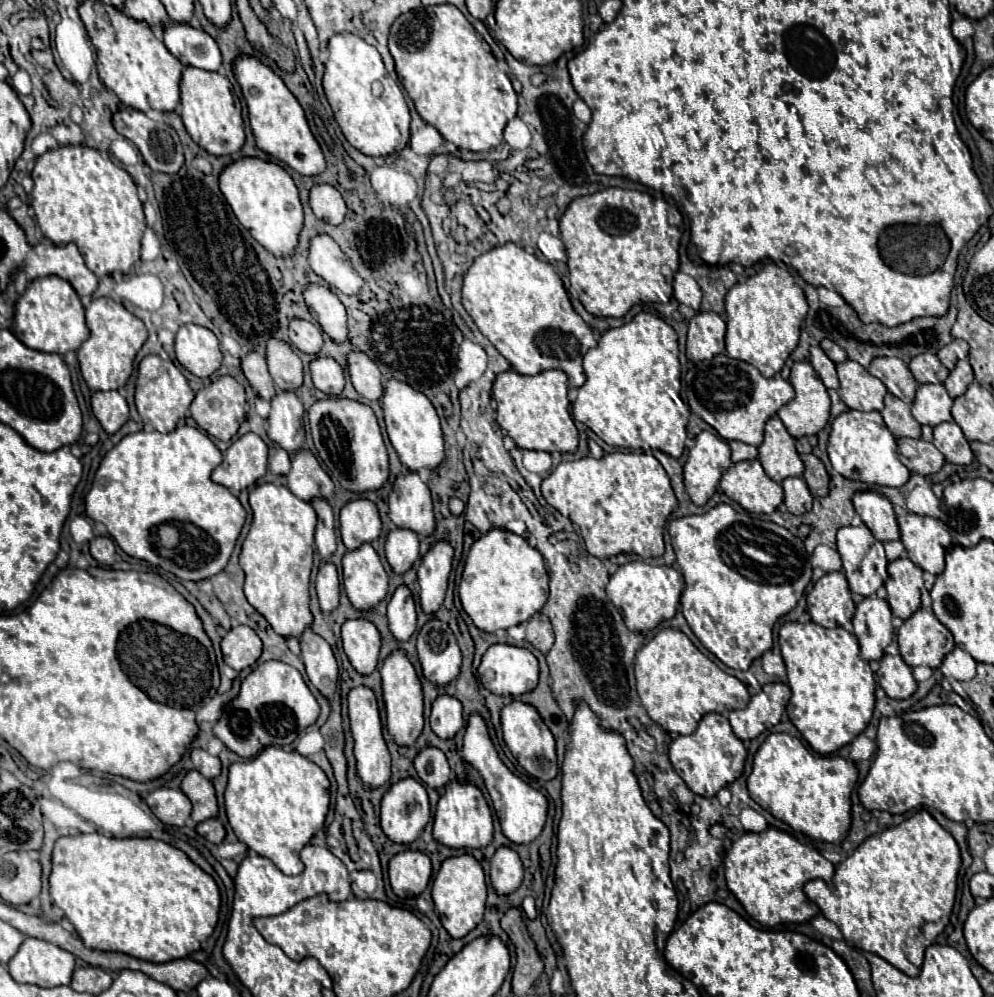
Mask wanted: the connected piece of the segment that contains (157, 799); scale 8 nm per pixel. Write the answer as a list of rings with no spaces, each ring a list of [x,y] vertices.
[[[156,789],[146,797],[146,803],[164,825],[182,827],[192,813],[190,799],[180,789]]]

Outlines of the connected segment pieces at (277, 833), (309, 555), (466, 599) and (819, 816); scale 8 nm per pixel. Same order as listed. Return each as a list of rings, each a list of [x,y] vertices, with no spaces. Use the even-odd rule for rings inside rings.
[[[266,747],[254,759],[240,761],[230,767],[224,801],[226,801],[228,821],[236,837],[258,855],[272,859],[282,873],[298,875],[304,871],[304,863],[300,859],[302,847],[314,837],[318,829],[324,827],[330,809],[330,781],[316,763],[302,757],[300,753],[284,751],[282,747]]]
[[[274,483],[256,485],[250,491],[250,507],[254,519],[240,555],[240,563],[246,573],[246,599],[264,615],[278,635],[286,639],[300,637],[314,621],[310,611],[310,571],[316,547],[316,511],[308,501],[298,499],[284,485]]]
[[[492,527],[470,547],[458,595],[464,611],[482,631],[492,633],[500,627],[508,629],[524,623],[538,613],[548,599],[548,573],[544,557],[528,543],[526,537]]]
[[[770,733],[754,757],[754,769],[748,777],[750,797],[776,819],[788,823],[816,841],[842,843],[850,831],[852,809],[850,793],[858,781],[854,761],[842,757],[820,757],[802,745],[798,737]]]

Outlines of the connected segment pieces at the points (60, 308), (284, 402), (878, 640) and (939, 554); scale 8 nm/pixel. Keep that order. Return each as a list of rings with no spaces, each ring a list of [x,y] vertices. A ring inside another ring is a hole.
[[[56,275],[36,279],[26,287],[24,295],[16,303],[14,319],[14,335],[18,335],[18,339],[22,339],[26,347],[34,347],[36,351],[64,355],[68,351],[78,351],[78,347],[90,337],[80,297],[68,281]]]
[[[278,391],[268,417],[268,437],[290,455],[304,447],[304,407],[294,391]]]
[[[866,597],[862,603],[858,603],[852,625],[858,637],[862,659],[880,661],[884,657],[884,649],[894,639],[892,611],[888,601]]]
[[[902,515],[898,517],[902,543],[908,551],[908,559],[932,575],[944,571],[946,551],[952,547],[948,527],[934,517]]]

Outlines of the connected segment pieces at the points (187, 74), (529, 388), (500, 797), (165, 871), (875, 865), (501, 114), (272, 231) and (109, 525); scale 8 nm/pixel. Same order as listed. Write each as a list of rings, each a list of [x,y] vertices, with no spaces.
[[[184,65],[180,81],[180,117],[190,137],[212,155],[228,155],[244,145],[244,127],[232,97],[232,83],[218,71]]]
[[[504,371],[496,377],[492,387],[498,401],[496,421],[508,431],[520,449],[548,451],[548,453],[574,453],[578,449],[578,429],[570,415],[568,377],[564,371],[542,371],[534,377],[516,371]]]
[[[474,711],[468,719],[466,725],[466,733],[464,733],[464,745],[462,745],[462,759],[468,761],[470,765],[474,765],[482,777],[484,783],[488,787],[488,793],[494,801],[494,811],[498,813],[500,825],[502,825],[502,833],[512,841],[512,843],[530,843],[534,841],[544,827],[546,821],[546,813],[548,813],[548,799],[534,787],[530,787],[526,781],[522,781],[518,775],[514,775],[498,757],[496,747],[490,739],[488,727],[484,717]]]
[[[80,833],[58,839],[52,853],[50,895],[54,905],[58,905],[76,927],[86,947],[120,951],[152,963],[184,959],[198,951],[202,939],[212,935],[220,911],[220,891],[216,881],[190,861],[184,851],[152,837],[116,839],[100,833]]]
[[[920,809],[900,825],[868,837],[848,859],[836,865],[836,873],[830,883],[814,879],[804,885],[804,891],[808,899],[820,907],[822,915],[840,927],[846,941],[854,943],[862,951],[880,955],[908,977],[918,977],[926,947],[936,941],[950,921],[960,865],[962,857],[954,837],[926,809]]]
[[[444,3],[402,13],[390,27],[388,49],[418,115],[438,127],[446,141],[470,151],[488,151],[502,143],[502,131],[516,115],[518,95],[458,7]]]
[[[242,157],[226,165],[218,177],[220,191],[232,207],[238,221],[262,243],[270,253],[278,257],[292,255],[298,233],[302,229],[302,205],[298,197],[298,189],[292,177],[276,163],[264,161],[258,157]]]
[[[176,425],[176,429],[166,435],[158,431],[130,433],[102,459],[94,475],[92,489],[86,495],[86,513],[94,521],[104,523],[110,537],[130,557],[144,559],[150,565],[162,567],[180,579],[210,579],[226,567],[246,521],[246,511],[238,497],[210,479],[212,469],[216,469],[220,463],[220,449],[210,441],[206,433],[196,427]]]

